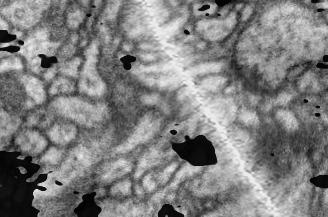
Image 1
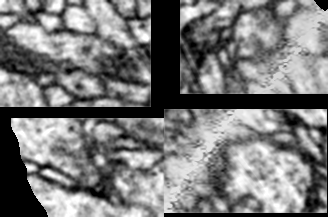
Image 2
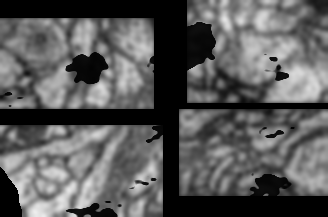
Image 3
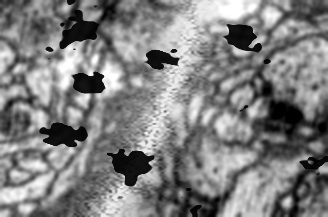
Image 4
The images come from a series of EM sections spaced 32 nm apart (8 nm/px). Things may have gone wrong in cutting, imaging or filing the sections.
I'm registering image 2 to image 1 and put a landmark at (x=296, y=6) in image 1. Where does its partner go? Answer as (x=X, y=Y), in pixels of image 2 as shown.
(x=308, y=171)

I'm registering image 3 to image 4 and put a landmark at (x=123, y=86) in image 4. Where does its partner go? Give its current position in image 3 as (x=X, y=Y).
(x=141, y=83)

